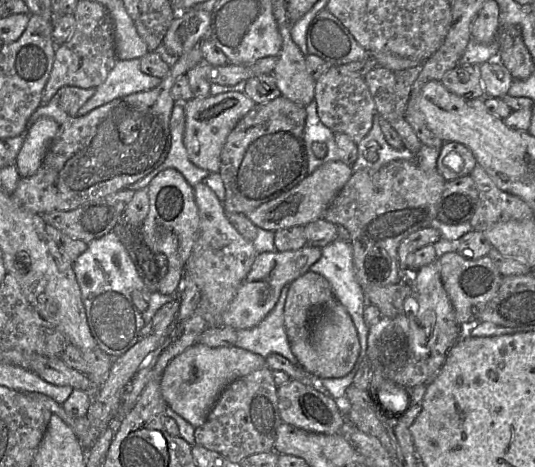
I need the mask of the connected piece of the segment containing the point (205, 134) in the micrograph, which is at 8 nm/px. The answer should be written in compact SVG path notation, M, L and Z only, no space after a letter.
M226 92L206 98L194 97L183 103L185 129L183 143L188 158L197 167L210 173L220 169L221 151L230 132L257 104L241 92Z

